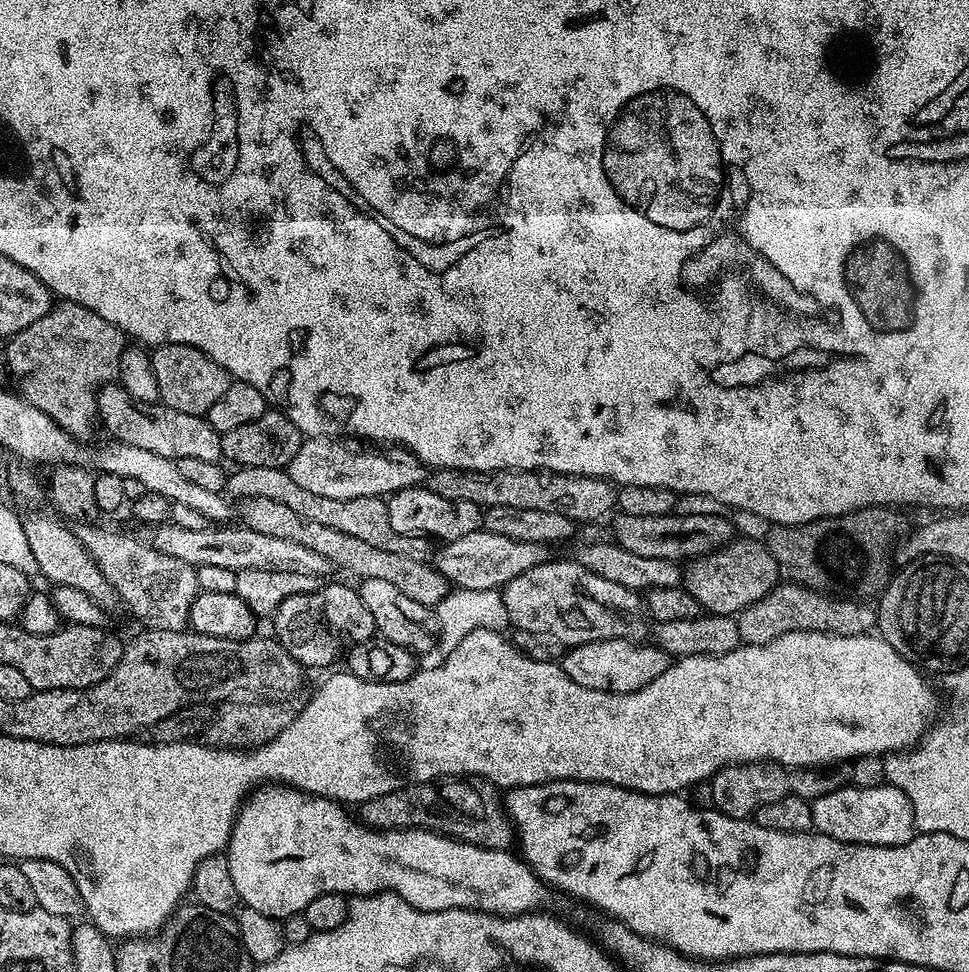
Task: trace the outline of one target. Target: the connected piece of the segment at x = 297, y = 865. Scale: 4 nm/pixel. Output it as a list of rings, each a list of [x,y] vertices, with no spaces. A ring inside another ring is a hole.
[[[268,782],[255,789],[236,813],[226,849],[230,878],[234,878],[234,890],[238,890],[240,904],[283,922],[287,916],[303,912],[318,894],[331,892],[352,896],[392,892],[410,902],[410,906],[419,912],[465,908],[495,916],[532,914],[543,909],[540,907],[548,900],[548,885],[533,874],[531,866],[525,864],[515,851],[463,844],[443,832],[421,828],[377,830],[348,812],[351,811],[343,804],[324,796],[311,796],[309,792],[300,792],[291,786]]]

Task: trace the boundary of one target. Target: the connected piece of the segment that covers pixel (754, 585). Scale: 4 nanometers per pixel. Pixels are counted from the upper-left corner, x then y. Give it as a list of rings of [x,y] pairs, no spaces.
[[[733,538],[705,556],[698,556],[683,569],[682,584],[698,601],[705,613],[735,617],[758,602],[781,579],[780,567],[774,562],[767,543]]]

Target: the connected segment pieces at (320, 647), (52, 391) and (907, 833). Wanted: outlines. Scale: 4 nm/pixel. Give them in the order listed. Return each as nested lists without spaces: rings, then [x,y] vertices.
[[[327,584],[313,592],[286,598],[270,620],[276,631],[273,632],[275,639],[305,669],[328,668],[339,656],[341,659],[348,649],[365,644],[377,635],[374,614],[366,610],[366,602],[362,602],[359,591],[344,584]]]
[[[60,302],[7,344],[4,356],[9,370],[20,379],[19,395],[41,408],[62,430],[83,438],[98,420],[97,394],[120,375],[124,332],[86,306]]]
[[[887,782],[873,788],[839,788],[830,794],[822,794],[822,798],[811,801],[811,805],[813,829],[823,836],[838,838],[842,842],[902,846],[918,834],[910,798],[906,798],[902,790]]]

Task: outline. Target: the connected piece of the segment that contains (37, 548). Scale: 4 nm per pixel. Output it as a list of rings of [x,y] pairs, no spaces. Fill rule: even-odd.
[[[30,510],[26,514],[23,513],[21,520],[30,550],[33,551],[35,561],[40,567],[39,575],[45,576],[50,582],[49,585],[74,586],[74,590],[83,590],[85,594],[90,594],[90,598],[94,598],[94,602],[98,602],[103,608],[115,609],[118,597],[114,586],[104,577],[102,570],[98,570],[93,556],[82,546],[75,531],[71,527],[68,528],[57,513]]]

